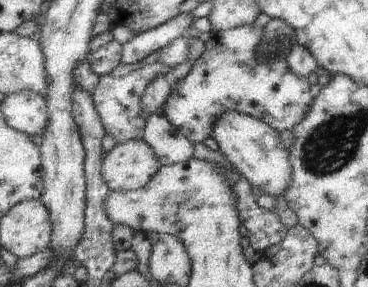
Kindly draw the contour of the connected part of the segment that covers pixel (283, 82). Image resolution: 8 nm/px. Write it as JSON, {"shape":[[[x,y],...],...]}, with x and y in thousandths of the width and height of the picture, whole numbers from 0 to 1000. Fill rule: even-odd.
{"shape":[[[663,87],[622,98],[611,108],[576,105],[573,132],[557,143],[554,185],[527,216],[519,254],[486,279],[470,303],[459,352],[443,373],[440,390],[467,418],[476,443],[503,467],[503,477],[530,498],[552,498],[563,477],[576,477],[584,422],[611,394],[633,387],[663,394],[709,415],[750,449],[750,456],[793,456],[802,436],[813,436],[840,387],[856,366],[856,338],[845,331],[845,296],[834,268],[807,261],[783,213],[726,213],[698,206],[698,164],[709,164],[715,143],[715,94],[693,87]]]}

